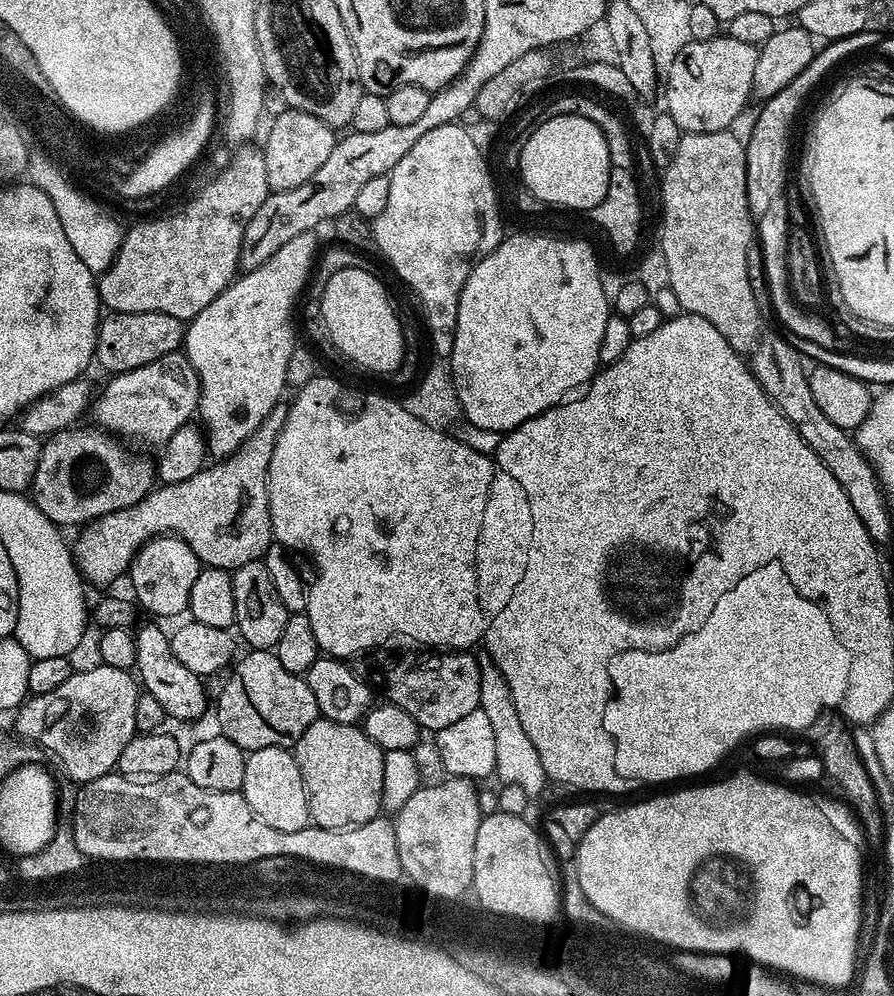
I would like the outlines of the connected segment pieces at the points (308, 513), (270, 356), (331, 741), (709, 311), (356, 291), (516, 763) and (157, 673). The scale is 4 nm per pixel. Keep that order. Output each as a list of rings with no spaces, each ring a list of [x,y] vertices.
[[[319,374],[305,379],[301,384],[304,385],[301,386],[300,393],[288,404],[286,426],[282,426],[282,434],[278,434],[278,442],[274,444],[274,454],[270,454],[268,497],[275,543],[284,545],[285,549],[293,553],[305,552],[316,563],[316,572],[320,577],[311,581],[307,614],[310,627],[314,629],[314,638],[318,638],[321,653],[332,658],[359,657],[361,654],[371,653],[368,652],[371,648],[379,649],[380,643],[389,633],[399,631],[409,633],[413,641],[417,639],[430,642],[430,645],[442,649],[468,650],[473,647],[471,644],[479,645],[484,638],[486,615],[480,609],[480,596],[476,593],[479,592],[478,586],[472,580],[472,548],[481,508],[484,507],[484,493],[489,478],[488,462],[469,451],[468,445],[453,438],[447,431],[432,428],[414,418],[399,399],[391,400],[376,392],[355,392],[342,381]]]
[[[262,262],[262,266],[247,269],[202,310],[193,320],[187,321],[182,351],[188,357],[190,366],[200,379],[200,402],[198,420],[202,425],[206,452],[209,457],[223,458],[232,456],[262,426],[266,414],[281,403],[284,384],[290,378],[284,372],[285,360],[288,360],[289,345],[294,334],[294,322],[288,319],[288,305],[297,307],[302,293],[298,286],[306,286],[302,278],[310,278],[304,268],[286,266],[286,270],[276,270],[280,276],[272,276],[272,270]]]
[[[318,718],[298,738],[294,755],[308,795],[308,814],[318,828],[356,828],[382,812],[384,751],[365,734],[363,727]]]
[[[725,130],[722,132],[689,132],[681,135],[678,142],[678,154],[674,154],[674,162],[670,162],[670,166],[663,169],[662,172],[664,181],[660,184],[660,204],[664,207],[664,217],[660,220],[658,250],[666,258],[668,287],[674,290],[681,309],[689,316],[706,318],[706,322],[710,322],[710,326],[714,326],[714,330],[718,330],[718,334],[722,334],[722,338],[726,338],[726,342],[734,351],[751,354],[756,351],[756,346],[762,339],[762,333],[760,333],[762,313],[757,303],[754,302],[754,293],[750,288],[750,279],[747,274],[747,251],[754,245],[754,221],[752,211],[748,209],[748,195],[746,194],[746,154],[744,153],[746,144],[741,137],[739,140],[734,133],[735,131]]]
[[[367,267],[338,270],[326,282],[324,296],[319,300],[321,318],[345,361],[353,360],[368,372],[392,372],[404,360],[404,332],[383,282],[368,271]]]
[[[480,660],[480,677],[482,678],[482,690],[480,691],[480,708],[486,712],[494,730],[495,753],[497,754],[495,775],[500,776],[504,784],[513,784],[520,792],[528,796],[536,796],[543,790],[544,784],[549,783],[546,770],[542,770],[542,758],[522,726],[518,718],[518,710],[514,710],[514,698],[510,698],[510,686],[506,686],[506,678],[494,666],[491,660]]]
[[[142,624],[134,632],[136,638],[134,671],[141,676],[143,691],[154,696],[155,701],[162,706],[162,710],[168,718],[182,720],[178,722],[198,719],[210,708],[210,699],[203,688],[203,679],[182,666],[182,663],[178,662],[178,658],[174,658],[172,641],[167,631],[164,633],[156,624]]]

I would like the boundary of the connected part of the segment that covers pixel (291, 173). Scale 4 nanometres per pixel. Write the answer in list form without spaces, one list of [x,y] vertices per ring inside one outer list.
[[[289,110],[271,121],[272,129],[268,132],[268,141],[262,144],[266,158],[266,178],[271,191],[281,192],[294,186],[302,186],[312,179],[314,170],[330,158],[338,139],[337,133],[326,122],[314,118],[305,112]]]

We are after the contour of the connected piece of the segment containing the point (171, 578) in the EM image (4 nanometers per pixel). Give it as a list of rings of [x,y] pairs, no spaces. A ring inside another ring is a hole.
[[[156,536],[140,545],[140,551],[132,560],[130,577],[136,591],[134,600],[141,609],[153,612],[156,616],[176,616],[188,612],[190,590],[194,590],[194,578],[198,578],[201,562],[190,550],[190,546],[177,536]],[[144,607],[144,608],[143,608]]]

